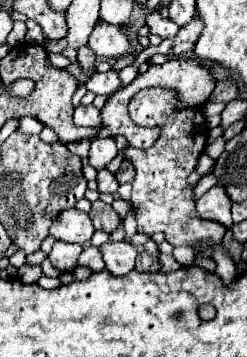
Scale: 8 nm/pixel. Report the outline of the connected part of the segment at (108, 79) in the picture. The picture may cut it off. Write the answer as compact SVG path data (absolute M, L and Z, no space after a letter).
M95 71L87 83L85 83L87 91L95 93L95 95L111 95L119 89L119 77L117 71L107 71L107 73L99 73Z

